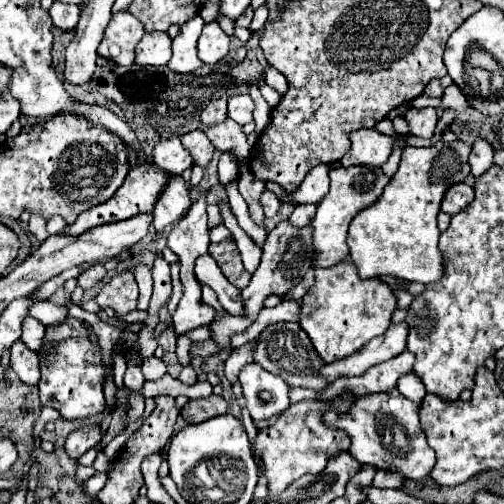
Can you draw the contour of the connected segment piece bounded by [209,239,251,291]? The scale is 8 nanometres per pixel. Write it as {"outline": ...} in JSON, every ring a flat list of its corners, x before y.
{"outline":[[227,239,221,243,211,243,209,245,209,253,211,257,217,261,217,265,221,267,223,275,241,291,247,287,251,275,245,271,243,261,241,261,241,253,237,251,235,241]]}

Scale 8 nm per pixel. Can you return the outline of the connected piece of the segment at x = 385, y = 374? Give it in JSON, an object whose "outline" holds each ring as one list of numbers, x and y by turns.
{"outline":[[403,351,401,355,373,365,359,377,339,377,331,387,321,393,315,393,307,388,292,388,289,392,290,405,304,399,333,400,341,393,355,393,355,395,369,395,369,393,389,393,395,389,399,377,411,373,415,363,415,355,411,351]]}

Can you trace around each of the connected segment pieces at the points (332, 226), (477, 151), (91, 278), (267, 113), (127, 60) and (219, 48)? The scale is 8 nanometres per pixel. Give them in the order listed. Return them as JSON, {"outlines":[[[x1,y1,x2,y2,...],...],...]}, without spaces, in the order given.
{"outlines":[[[337,167,331,169,329,179,331,179,331,189,317,203,317,213,311,221,317,267,331,267,335,263,341,263,345,257,349,257,349,247,345,243,349,223,359,211,371,207,381,197,383,187,389,183,389,177,379,167,349,167,349,169]],[[477,139,471,149,469,165,471,165,471,173,475,177,481,177,483,173,487,173,487,169,491,169,491,165,493,165,493,147,487,141]],[[103,265,87,267,87,269,77,277,77,285,79,285,81,289,91,289,91,287,95,287,97,281,101,281,105,275,107,275,107,271,105,271]],[[253,85,253,87,249,89,249,95,251,95,253,103,255,103,255,111,253,111,253,117,255,117,255,133,259,135,259,133,271,123,271,107,269,107,269,103,263,99,259,87]],[[121,11,109,21,97,53,119,65,133,65,135,45,143,35,145,29,139,25,139,19,127,11]],[[217,21,207,23,203,27,203,33,199,37,199,59,203,63,217,63,221,61,229,51,229,37,227,33,219,27]]]}

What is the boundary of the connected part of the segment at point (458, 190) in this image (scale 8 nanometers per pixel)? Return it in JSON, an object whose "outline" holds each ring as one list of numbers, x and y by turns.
{"outline":[[465,183,453,185,451,189,447,189,447,193,445,193,445,197,443,197,441,211,449,213,449,215,455,215,455,213,463,211,463,209,467,207,467,203,471,203,473,199,475,199,473,187,465,185]]}

